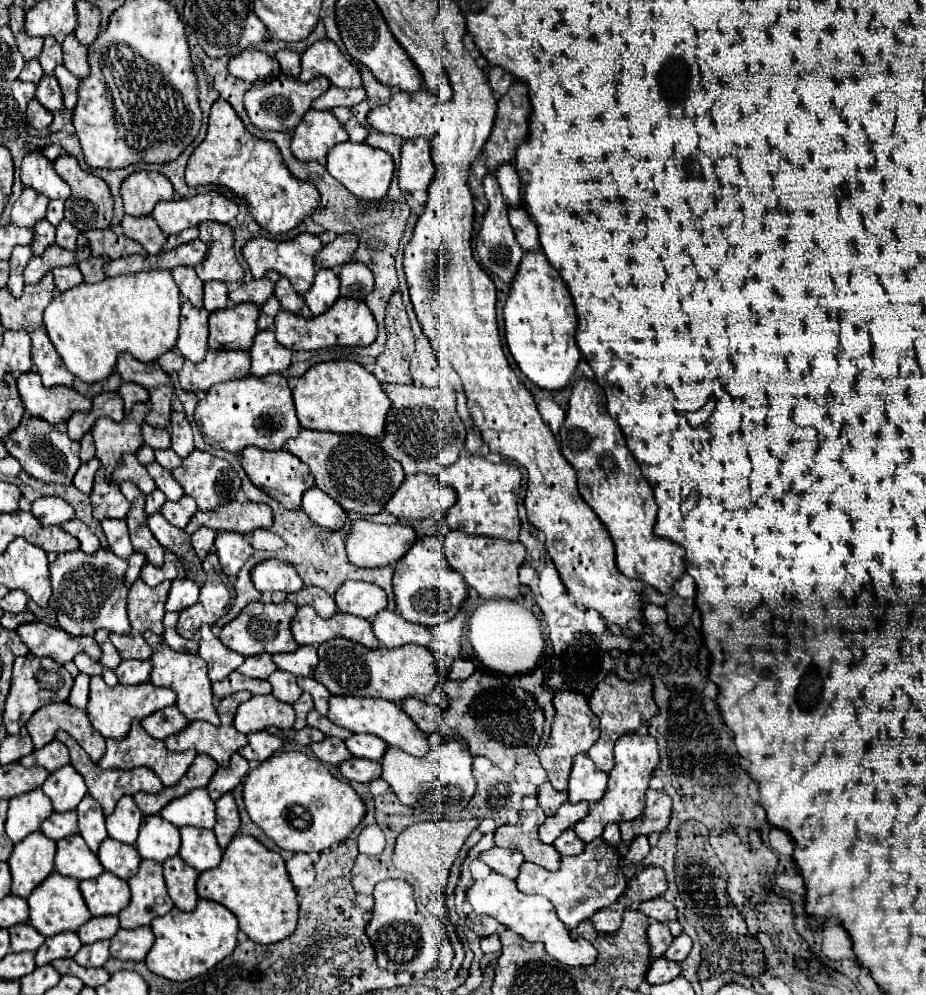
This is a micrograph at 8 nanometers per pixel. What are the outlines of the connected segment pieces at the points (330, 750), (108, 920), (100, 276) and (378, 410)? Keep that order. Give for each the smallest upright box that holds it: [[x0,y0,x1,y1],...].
[[311,738,351,766],[79,916,119,944],[79,258,109,284],[293,360,389,438]]

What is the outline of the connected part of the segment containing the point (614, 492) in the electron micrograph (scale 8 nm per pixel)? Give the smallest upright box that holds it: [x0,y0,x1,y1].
[559,378,685,594]

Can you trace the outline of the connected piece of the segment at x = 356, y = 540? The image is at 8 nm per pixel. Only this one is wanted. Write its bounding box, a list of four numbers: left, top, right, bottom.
[347,520,417,568]

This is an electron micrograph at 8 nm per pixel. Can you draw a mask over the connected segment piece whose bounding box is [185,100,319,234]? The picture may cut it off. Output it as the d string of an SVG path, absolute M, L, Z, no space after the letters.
M217 100L211 108L209 130L205 140L191 154L185 168L185 182L189 188L219 184L233 190L247 202L255 222L271 234L293 230L305 216L311 216L319 206L319 192L311 182L291 176L275 144L259 140L249 134L237 112L225 100Z

